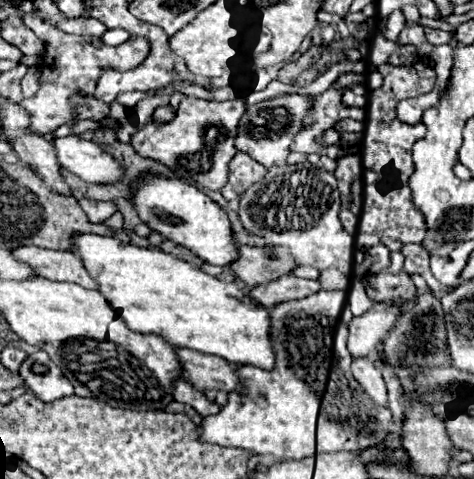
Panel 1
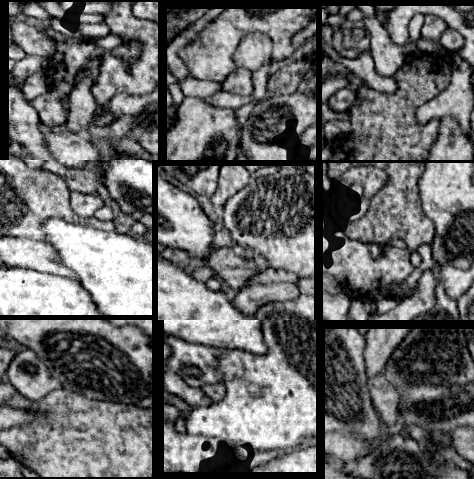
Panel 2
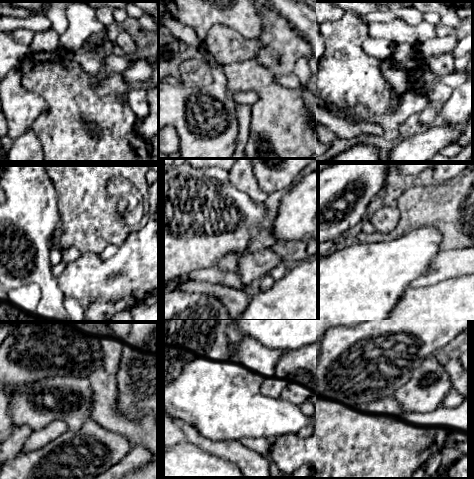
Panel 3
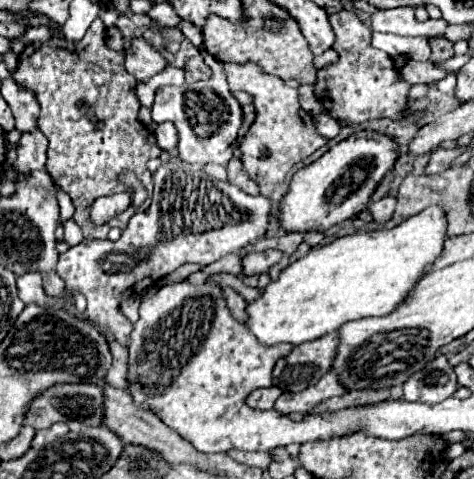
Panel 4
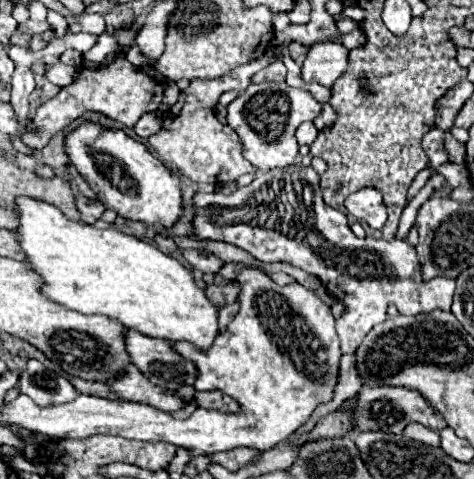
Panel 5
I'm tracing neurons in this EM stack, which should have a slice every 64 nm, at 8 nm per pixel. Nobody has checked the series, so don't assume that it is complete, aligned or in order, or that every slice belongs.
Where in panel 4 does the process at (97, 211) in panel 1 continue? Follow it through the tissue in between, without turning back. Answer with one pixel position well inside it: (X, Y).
(381, 211)

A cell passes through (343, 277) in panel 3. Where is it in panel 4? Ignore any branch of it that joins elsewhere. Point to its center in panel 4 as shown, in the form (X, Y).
(363, 275)

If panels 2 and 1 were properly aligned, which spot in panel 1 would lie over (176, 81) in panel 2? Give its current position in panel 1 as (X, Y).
(174, 73)

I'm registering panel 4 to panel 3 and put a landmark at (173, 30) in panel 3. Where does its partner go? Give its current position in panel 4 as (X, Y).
(173, 27)

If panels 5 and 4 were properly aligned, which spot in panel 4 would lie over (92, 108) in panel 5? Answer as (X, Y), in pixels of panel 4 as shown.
(381, 108)

